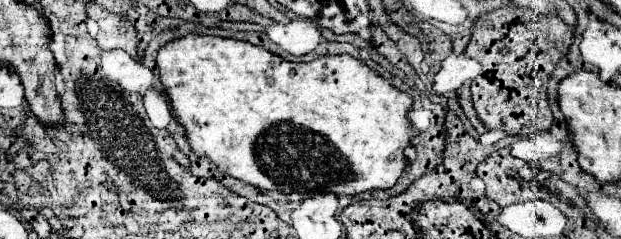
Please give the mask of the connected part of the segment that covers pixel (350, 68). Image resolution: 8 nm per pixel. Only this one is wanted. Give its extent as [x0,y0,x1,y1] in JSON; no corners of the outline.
[156,33,416,195]

